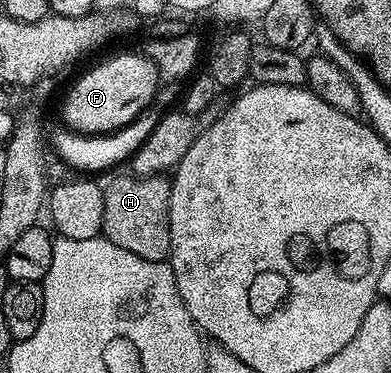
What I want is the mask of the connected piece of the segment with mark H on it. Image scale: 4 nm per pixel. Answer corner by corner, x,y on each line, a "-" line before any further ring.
167,176
154,177
116,177
109,185
103,186
104,191
104,227
103,236
110,243
118,247
126,247
126,251
134,251
134,255
142,255
142,259
151,261
168,261
172,251
172,234
168,231
168,208
170,207
170,195
172,183

